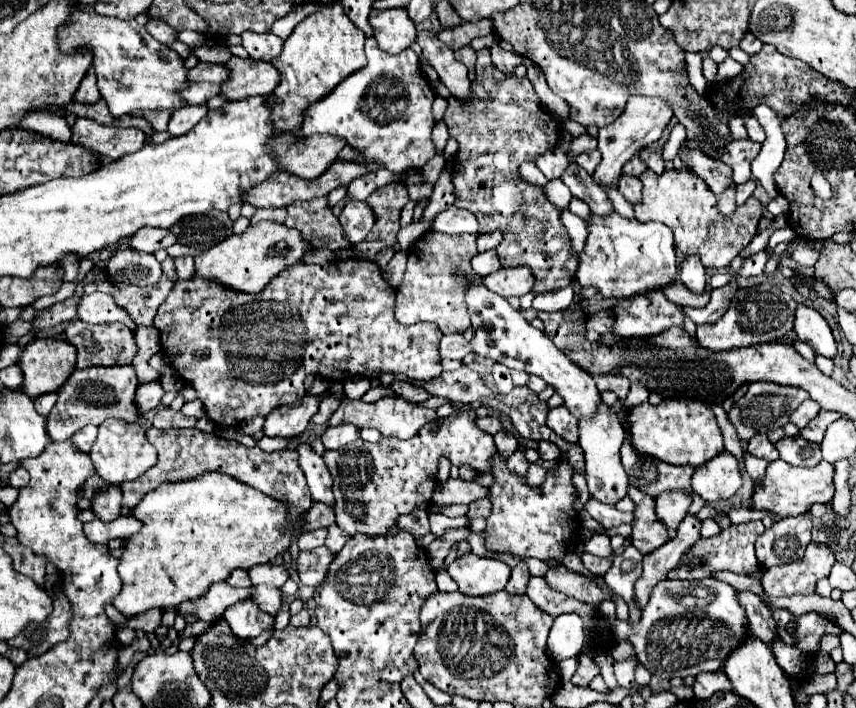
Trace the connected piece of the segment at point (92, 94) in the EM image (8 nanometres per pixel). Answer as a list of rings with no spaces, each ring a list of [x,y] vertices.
[[[93,67],[87,71],[85,79],[81,81],[81,87],[77,89],[73,101],[75,101],[75,103],[97,103],[97,101],[99,101],[99,91],[97,91]]]

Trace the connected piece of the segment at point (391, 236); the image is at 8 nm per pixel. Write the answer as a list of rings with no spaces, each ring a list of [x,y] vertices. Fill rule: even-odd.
[[[389,183],[367,197],[367,205],[375,213],[375,225],[369,235],[353,247],[359,259],[373,261],[383,247],[393,247],[397,243],[399,213],[407,201],[407,189],[401,183]]]

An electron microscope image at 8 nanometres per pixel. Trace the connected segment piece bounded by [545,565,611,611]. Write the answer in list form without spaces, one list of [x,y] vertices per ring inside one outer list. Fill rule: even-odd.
[[[551,567],[545,573],[545,581],[549,583],[549,587],[553,591],[559,591],[563,595],[569,595],[577,601],[583,601],[591,607],[595,607],[595,611],[599,609],[599,605],[607,599],[611,599],[607,593],[603,593],[593,581],[589,581],[585,575],[569,571],[567,567]]]

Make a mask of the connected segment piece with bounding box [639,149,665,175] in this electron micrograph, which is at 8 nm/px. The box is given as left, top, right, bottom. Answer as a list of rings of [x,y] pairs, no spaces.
[[[645,149],[645,151],[639,153],[639,157],[641,157],[641,159],[647,163],[647,167],[649,167],[651,171],[655,171],[657,175],[661,175],[661,173],[665,171],[665,161],[661,159],[659,153],[655,153],[655,151],[651,151],[651,149]]]

